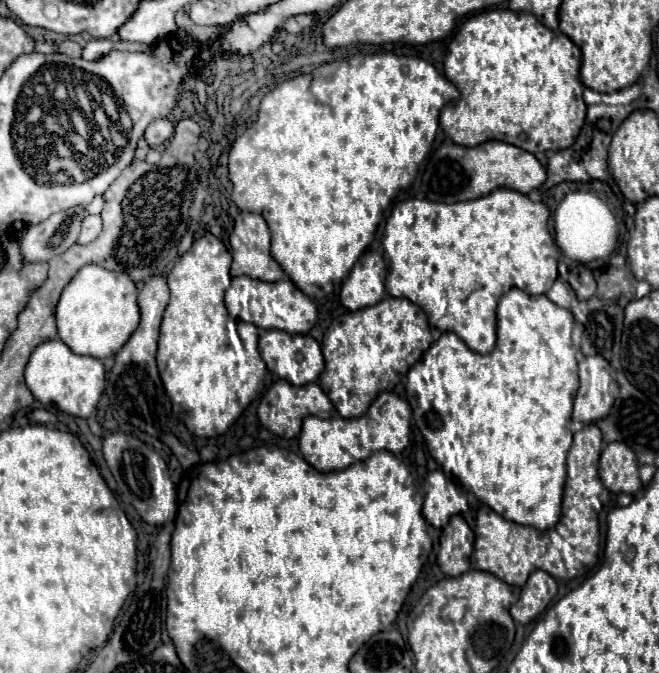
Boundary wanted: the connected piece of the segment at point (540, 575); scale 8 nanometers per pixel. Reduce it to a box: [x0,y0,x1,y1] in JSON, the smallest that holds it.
[510,571,556,623]

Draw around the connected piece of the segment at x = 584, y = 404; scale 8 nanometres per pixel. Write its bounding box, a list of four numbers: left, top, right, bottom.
[572,357,618,423]

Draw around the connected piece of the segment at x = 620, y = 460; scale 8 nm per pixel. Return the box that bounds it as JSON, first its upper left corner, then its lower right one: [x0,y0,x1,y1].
[598,443,642,493]

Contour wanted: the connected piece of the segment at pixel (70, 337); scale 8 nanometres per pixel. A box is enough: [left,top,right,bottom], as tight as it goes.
[56,265,140,359]

